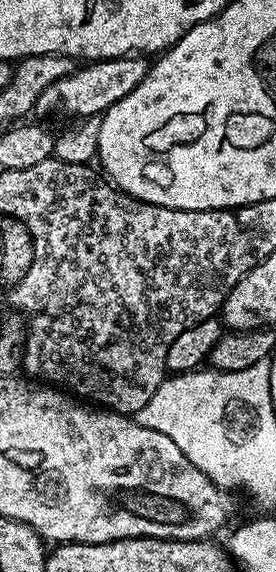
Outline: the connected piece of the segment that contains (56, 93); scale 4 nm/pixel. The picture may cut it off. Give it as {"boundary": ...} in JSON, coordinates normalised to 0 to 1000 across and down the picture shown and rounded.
{"boundary":[[[507,96],[417,100],[308,112],[279,119],[275,126],[239,131],[239,138],[210,138],[210,145],[181,145],[181,152],[152,159],[130,191],[159,198],[181,196],[185,191],[221,191],[225,196],[275,205],[261,208],[373,201],[413,180],[428,180],[428,173],[457,173],[457,166],[471,166],[471,159],[486,159],[486,152],[514,145],[540,119],[540,108]]]}

